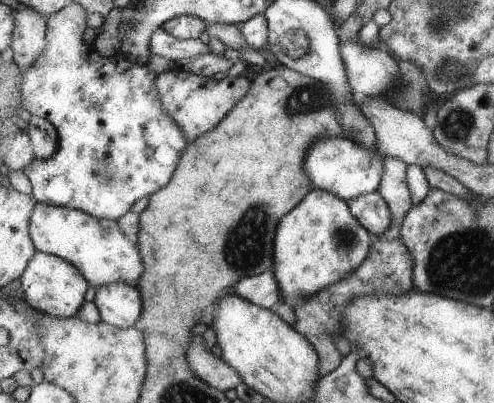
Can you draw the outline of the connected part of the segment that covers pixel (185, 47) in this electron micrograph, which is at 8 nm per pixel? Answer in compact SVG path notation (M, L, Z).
M157 27L149 35L148 47L150 56L160 56L173 62L209 52L208 46L201 43L199 39L178 39L166 33L162 27Z

